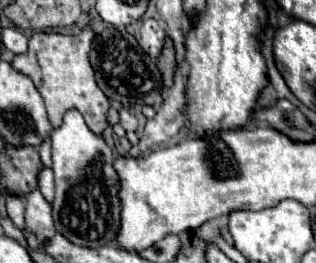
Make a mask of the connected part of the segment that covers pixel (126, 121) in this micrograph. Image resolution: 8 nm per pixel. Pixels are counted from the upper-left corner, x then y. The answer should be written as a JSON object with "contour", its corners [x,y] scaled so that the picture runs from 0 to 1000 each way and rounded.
{"contour":[[[377,414],[377,437],[383,437],[383,483],[396,490],[396,498],[434,498],[434,452],[427,452],[427,437],[415,437],[402,414]]]}

